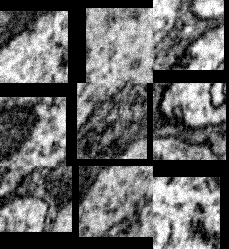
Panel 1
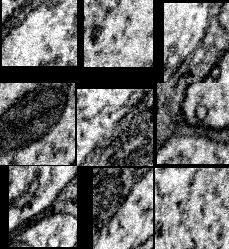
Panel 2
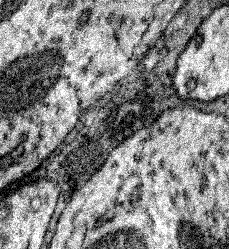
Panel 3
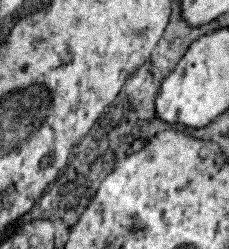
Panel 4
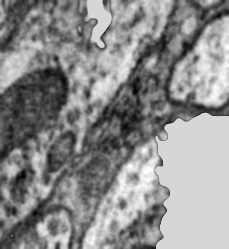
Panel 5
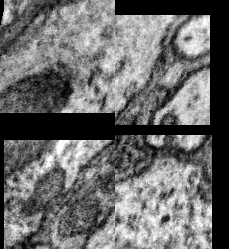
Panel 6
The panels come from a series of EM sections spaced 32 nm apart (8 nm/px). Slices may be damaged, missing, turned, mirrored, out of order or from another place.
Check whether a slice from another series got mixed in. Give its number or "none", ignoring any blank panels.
none

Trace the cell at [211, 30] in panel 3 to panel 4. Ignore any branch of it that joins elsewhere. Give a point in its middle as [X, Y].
[209, 77]

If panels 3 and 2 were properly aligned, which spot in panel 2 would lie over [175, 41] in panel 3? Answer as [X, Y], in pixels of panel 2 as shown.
[191, 75]

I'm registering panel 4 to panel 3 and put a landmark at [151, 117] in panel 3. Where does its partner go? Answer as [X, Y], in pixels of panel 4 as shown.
[139, 142]

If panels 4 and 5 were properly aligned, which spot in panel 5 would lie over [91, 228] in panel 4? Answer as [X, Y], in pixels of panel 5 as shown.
[110, 214]

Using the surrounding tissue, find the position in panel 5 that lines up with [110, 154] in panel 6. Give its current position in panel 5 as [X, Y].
[112, 112]

